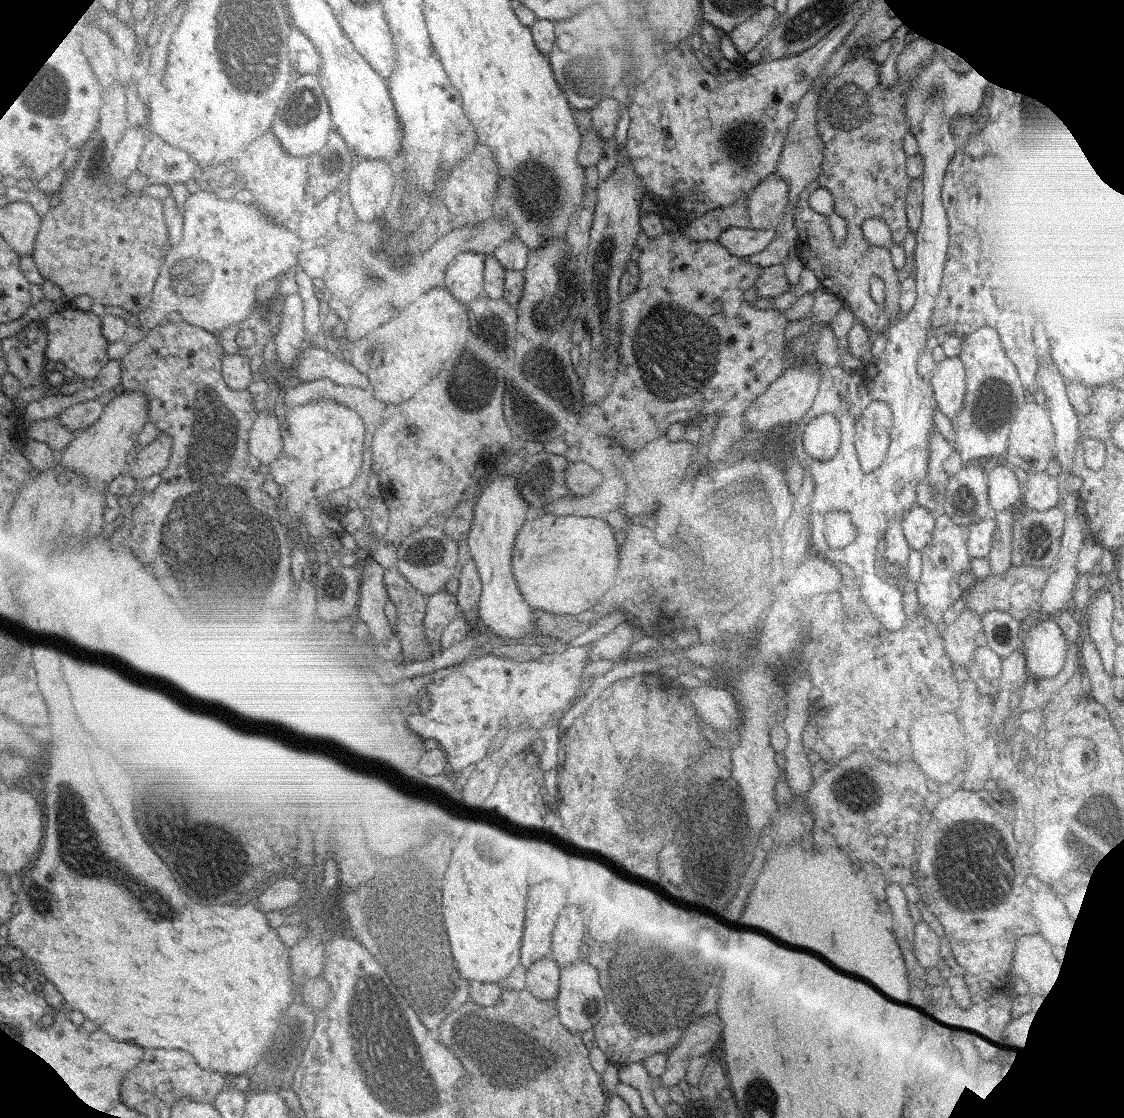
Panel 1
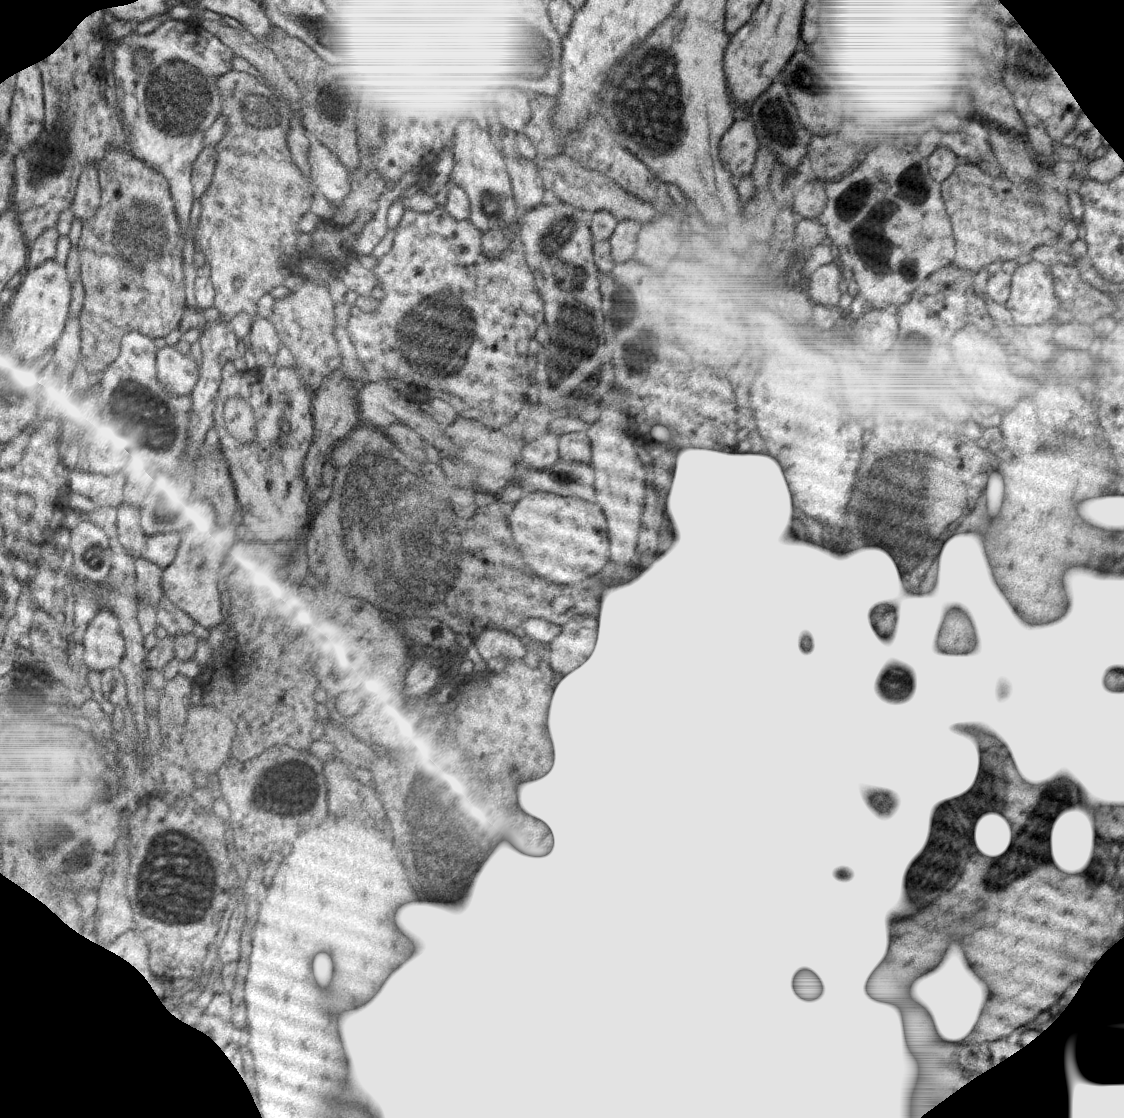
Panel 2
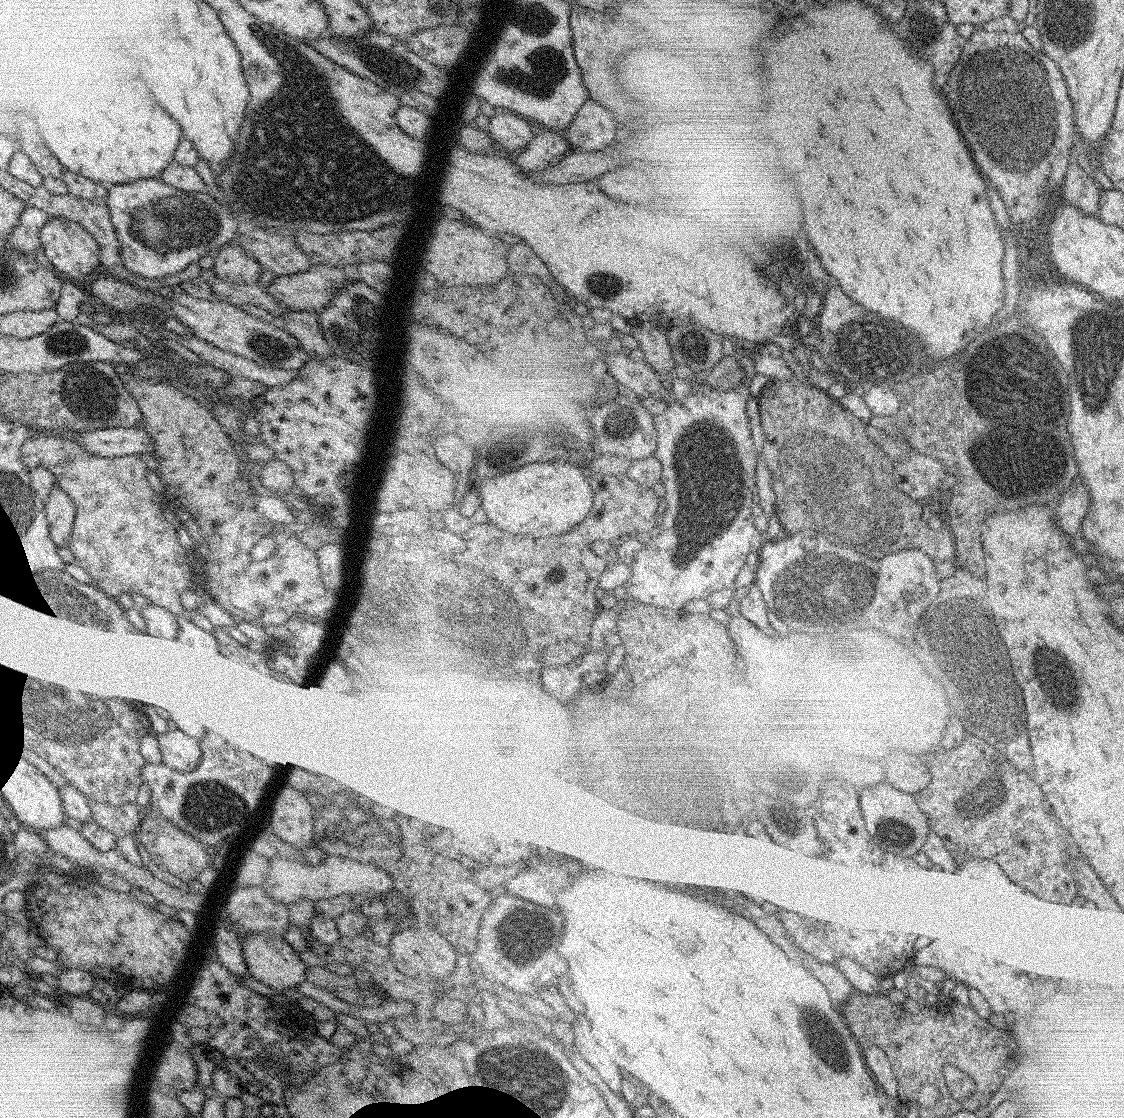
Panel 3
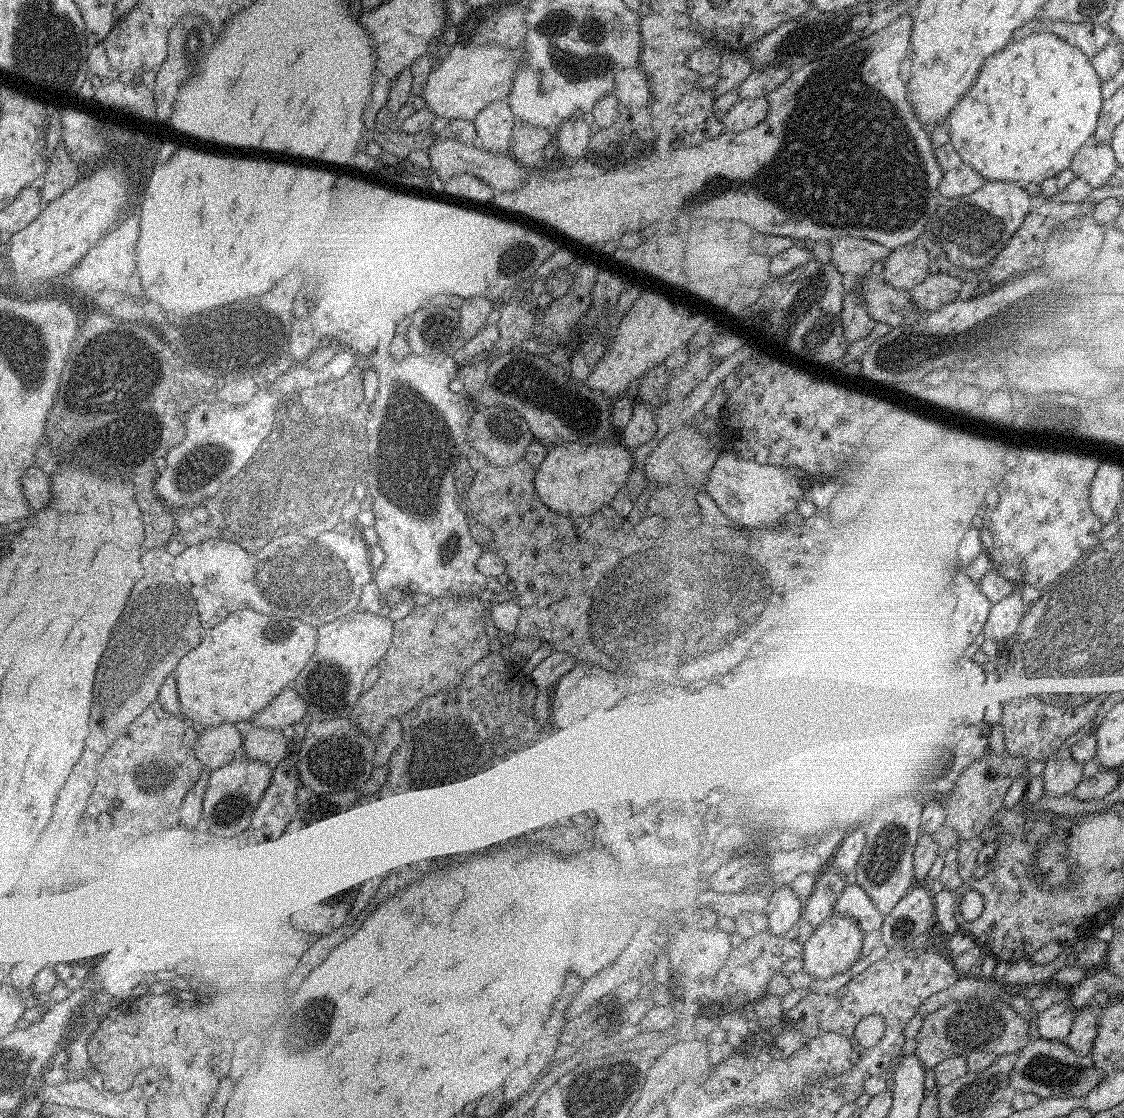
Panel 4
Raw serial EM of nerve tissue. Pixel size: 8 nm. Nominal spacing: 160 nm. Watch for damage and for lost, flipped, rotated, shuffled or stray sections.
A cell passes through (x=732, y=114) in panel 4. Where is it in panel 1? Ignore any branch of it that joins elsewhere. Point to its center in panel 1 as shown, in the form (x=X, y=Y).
(x=371, y=185)

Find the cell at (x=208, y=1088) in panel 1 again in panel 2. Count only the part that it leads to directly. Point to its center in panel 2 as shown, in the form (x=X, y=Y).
(x=975, y=1061)

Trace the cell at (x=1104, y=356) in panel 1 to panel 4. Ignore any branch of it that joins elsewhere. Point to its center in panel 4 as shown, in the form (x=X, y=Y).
(x=1121, y=734)

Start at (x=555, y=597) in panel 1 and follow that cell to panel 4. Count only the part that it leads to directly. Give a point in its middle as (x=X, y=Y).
(x=574, y=480)

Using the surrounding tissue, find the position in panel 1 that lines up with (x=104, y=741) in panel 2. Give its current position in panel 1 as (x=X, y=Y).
(x=1039, y=728)

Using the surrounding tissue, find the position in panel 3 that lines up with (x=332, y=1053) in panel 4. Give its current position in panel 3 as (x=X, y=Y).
(x=788, y=1044)

